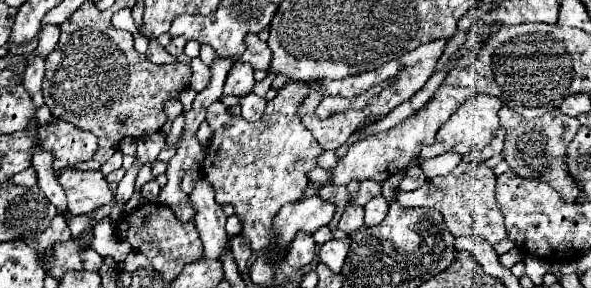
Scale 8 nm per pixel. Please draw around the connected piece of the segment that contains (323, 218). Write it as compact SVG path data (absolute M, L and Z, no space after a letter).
M319 195L283 205L279 209L279 215L275 217L275 233L283 237L281 251L287 249L297 231L315 233L319 227L329 225L333 215L335 215L335 205L327 199L321 199Z

